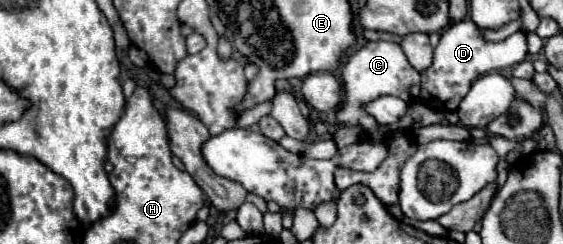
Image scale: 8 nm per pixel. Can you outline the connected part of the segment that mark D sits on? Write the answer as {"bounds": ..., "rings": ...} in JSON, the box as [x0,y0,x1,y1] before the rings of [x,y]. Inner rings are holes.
{"bounds":[420,19,528,111],"rings":[[[470,19],[458,21],[456,25],[446,27],[446,31],[442,33],[440,43],[434,49],[434,63],[430,65],[432,73],[430,73],[430,67],[420,73],[420,77],[422,77],[420,79],[420,87],[422,87],[420,99],[438,111],[456,111],[456,107],[466,97],[470,83],[474,79],[478,79],[480,75],[484,75],[492,69],[512,67],[512,65],[524,61],[526,55],[528,55],[526,35],[522,31],[510,35],[502,43],[488,43],[482,37],[480,29],[476,29],[476,25],[472,25]]]}

